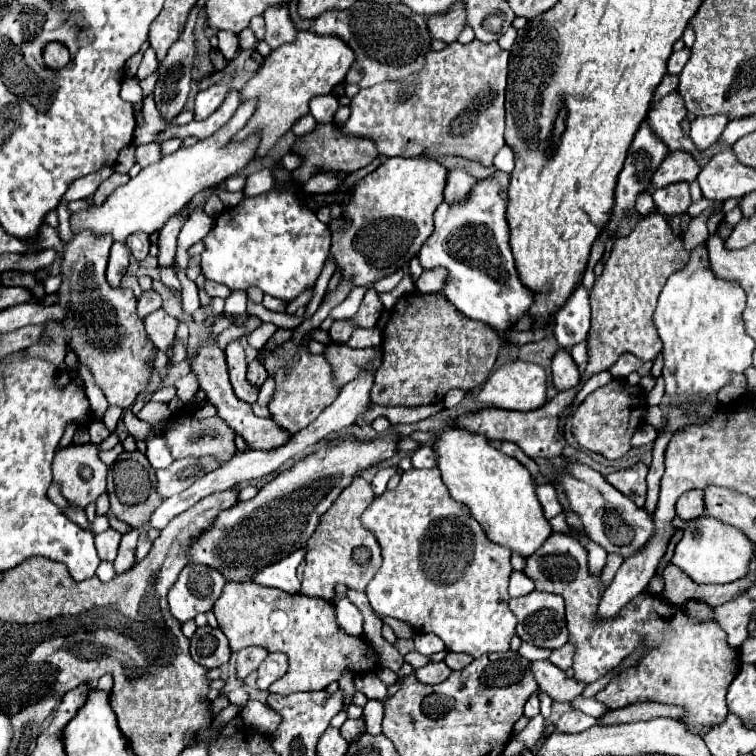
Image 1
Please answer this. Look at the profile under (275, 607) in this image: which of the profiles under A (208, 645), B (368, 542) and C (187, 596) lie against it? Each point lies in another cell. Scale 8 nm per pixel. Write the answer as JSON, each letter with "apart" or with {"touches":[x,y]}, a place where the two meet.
{"A":{"touches":[226,637]},"B":{"touches":[315,597]},"C":{"touches":[219,595]}}

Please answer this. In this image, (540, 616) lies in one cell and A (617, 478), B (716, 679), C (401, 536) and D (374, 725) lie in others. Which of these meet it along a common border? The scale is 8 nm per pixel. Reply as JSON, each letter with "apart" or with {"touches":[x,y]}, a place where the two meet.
{"A":"apart","B":{"touches":[564,608]},"C":{"touches":[513,614]},"D":"apart"}

